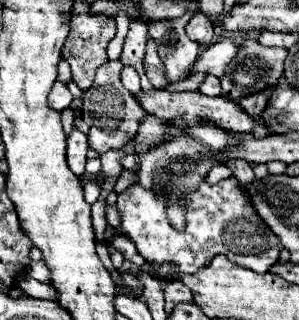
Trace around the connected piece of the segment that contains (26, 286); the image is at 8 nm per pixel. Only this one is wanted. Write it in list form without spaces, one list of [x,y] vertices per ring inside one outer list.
[[[20,276],[20,280],[16,282],[18,288],[22,288],[28,296],[36,296],[36,298],[48,298],[48,300],[58,300],[58,290],[50,284],[42,284],[30,276]]]

